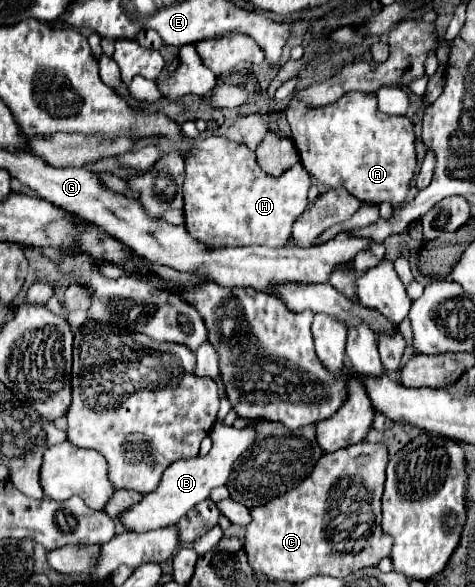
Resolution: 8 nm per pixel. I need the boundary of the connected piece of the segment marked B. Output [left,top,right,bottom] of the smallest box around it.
[119,423,257,531]

